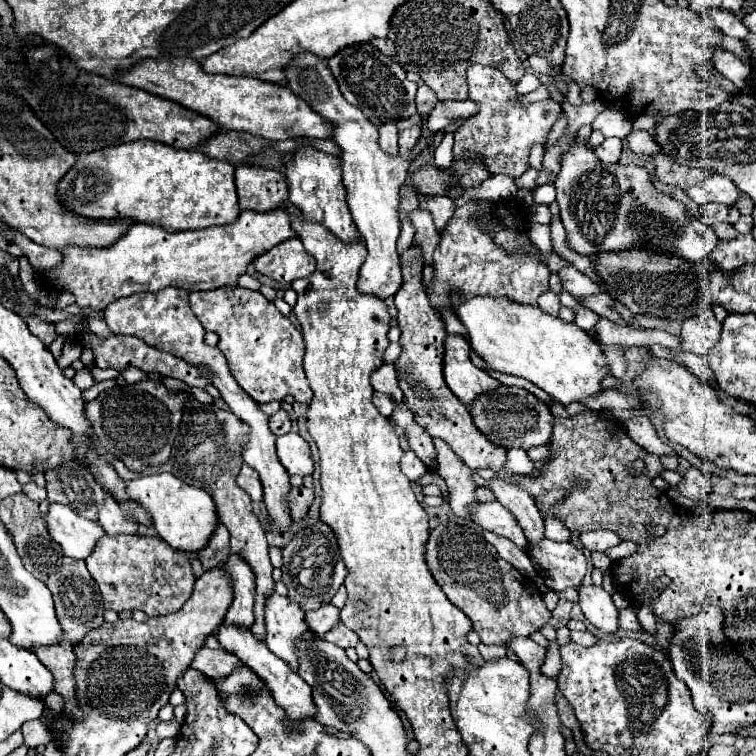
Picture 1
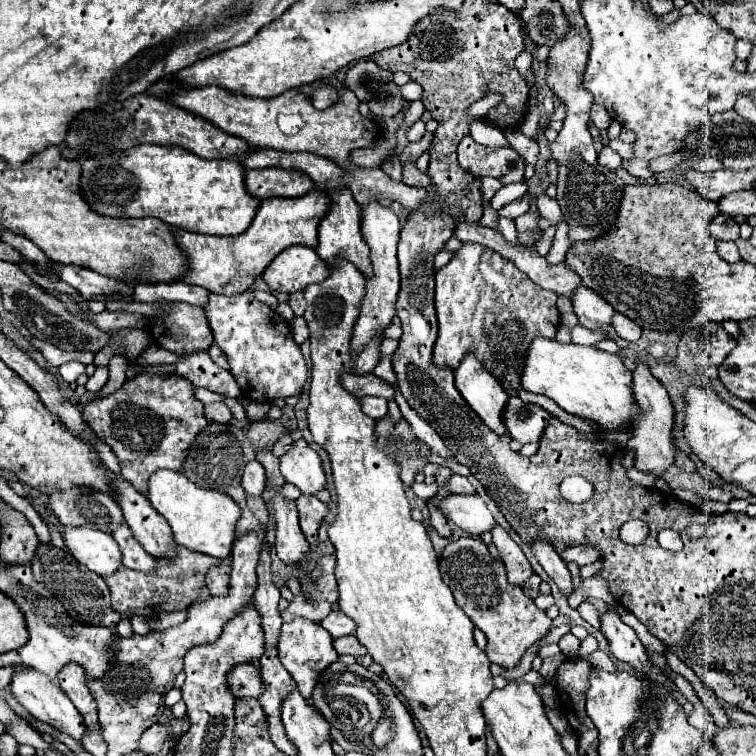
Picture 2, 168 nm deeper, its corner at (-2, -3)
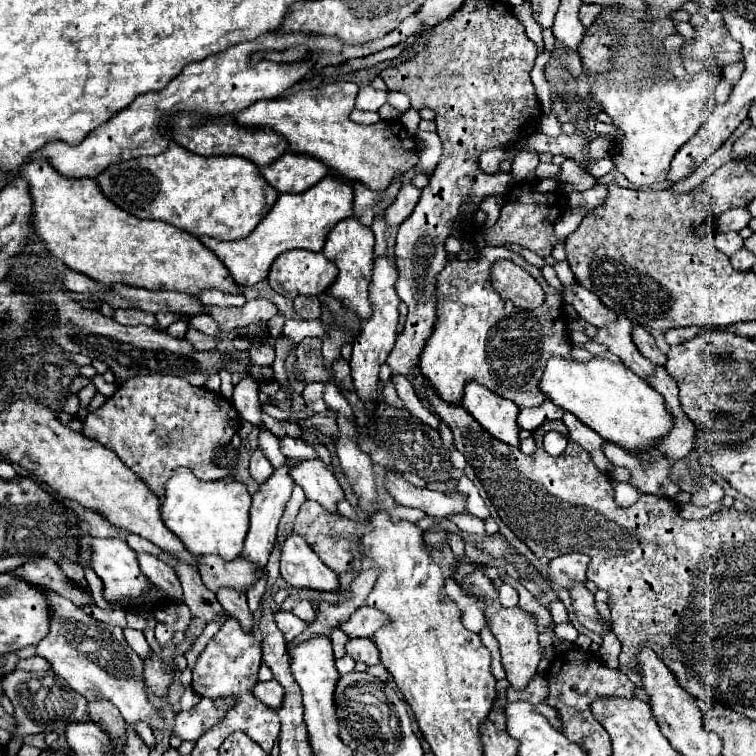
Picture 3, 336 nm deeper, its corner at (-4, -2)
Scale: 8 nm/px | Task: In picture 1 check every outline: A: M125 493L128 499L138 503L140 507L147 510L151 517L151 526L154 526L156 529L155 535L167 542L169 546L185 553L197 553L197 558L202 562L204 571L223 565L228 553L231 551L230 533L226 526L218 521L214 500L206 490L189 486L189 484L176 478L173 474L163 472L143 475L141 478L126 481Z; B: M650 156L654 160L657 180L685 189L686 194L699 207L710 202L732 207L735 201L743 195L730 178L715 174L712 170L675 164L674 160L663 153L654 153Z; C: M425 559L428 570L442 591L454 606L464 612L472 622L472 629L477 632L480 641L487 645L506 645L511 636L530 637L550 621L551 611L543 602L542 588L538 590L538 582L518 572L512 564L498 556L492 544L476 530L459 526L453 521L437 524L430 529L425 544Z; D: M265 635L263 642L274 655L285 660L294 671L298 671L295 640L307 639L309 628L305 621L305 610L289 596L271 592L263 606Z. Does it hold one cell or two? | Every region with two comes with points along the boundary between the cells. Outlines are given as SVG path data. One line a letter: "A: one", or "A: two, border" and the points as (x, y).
A: two, border (218, 521), (205, 546), (197, 553)
B: two, border (713, 173), (697, 184), (685, 189)
C: one
D: one

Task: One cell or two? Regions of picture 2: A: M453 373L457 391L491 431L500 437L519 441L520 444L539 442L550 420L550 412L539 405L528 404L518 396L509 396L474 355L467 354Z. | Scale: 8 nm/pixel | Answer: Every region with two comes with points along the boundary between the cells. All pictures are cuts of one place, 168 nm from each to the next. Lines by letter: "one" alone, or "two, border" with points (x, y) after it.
A: two, border (509, 396), (502, 412), (502, 420), (509, 437)

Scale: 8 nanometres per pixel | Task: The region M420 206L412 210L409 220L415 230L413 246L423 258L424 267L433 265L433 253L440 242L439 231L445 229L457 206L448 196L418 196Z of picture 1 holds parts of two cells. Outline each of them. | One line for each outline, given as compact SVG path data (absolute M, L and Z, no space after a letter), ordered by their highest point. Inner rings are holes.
M418 196L420 208L427 210L433 216L435 227L438 231L445 229L446 223L451 219L457 206L448 196Z
M420 207L410 213L409 220L415 230L413 246L423 258L424 267L433 265L433 253L440 242L440 234L435 227L433 216Z

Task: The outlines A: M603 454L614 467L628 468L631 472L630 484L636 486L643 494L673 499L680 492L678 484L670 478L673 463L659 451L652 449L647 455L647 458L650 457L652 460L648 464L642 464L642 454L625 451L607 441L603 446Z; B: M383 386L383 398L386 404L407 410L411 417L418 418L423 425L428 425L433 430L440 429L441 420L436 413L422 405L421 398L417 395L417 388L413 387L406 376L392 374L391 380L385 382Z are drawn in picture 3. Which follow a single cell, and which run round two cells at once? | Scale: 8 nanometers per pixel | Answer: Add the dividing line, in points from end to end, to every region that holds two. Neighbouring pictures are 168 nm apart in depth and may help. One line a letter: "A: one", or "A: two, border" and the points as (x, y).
A: one
B: two, border (391, 378), (396, 395), (405, 408)

